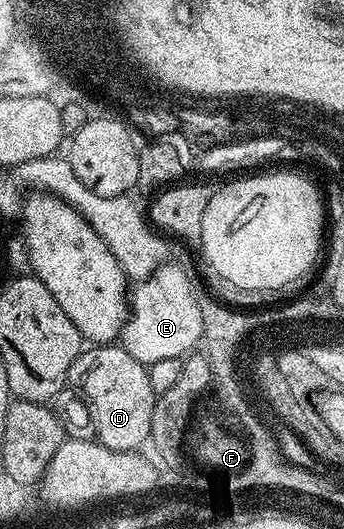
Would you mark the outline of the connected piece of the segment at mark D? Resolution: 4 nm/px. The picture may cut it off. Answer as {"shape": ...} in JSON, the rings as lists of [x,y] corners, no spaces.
{"shape":[[[90,345],[87,346],[76,357],[76,361],[72,361],[72,369],[68,369],[68,377],[66,378],[67,384],[73,390],[77,391],[83,399],[86,400],[88,409],[92,413],[92,421],[94,422],[94,434],[97,442],[101,443],[103,447],[108,449],[116,449],[117,451],[138,451],[141,448],[141,443],[144,444],[150,437],[150,426],[152,425],[152,411],[156,398],[156,392],[152,389],[152,381],[150,380],[150,373],[147,364],[136,361],[136,357],[132,357],[132,353],[128,353],[120,345]]]}

